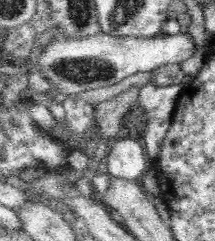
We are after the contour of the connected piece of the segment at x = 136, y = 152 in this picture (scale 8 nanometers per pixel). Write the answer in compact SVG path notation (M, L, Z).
M128 134L116 140L107 156L107 172L120 180L140 182L147 172L147 160L136 135Z

